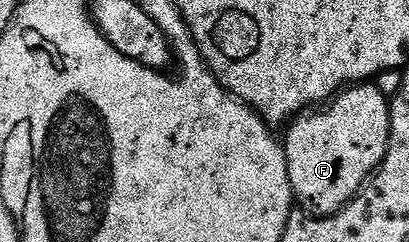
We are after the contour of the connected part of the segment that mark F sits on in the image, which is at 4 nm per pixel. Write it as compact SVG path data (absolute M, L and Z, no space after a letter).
M362 82L338 92L328 106L302 114L288 125L289 133L283 136L287 174L296 203L306 213L317 218L334 216L336 212L342 212L361 193L361 188L376 172L389 149L390 103L391 100L380 92L376 83Z

